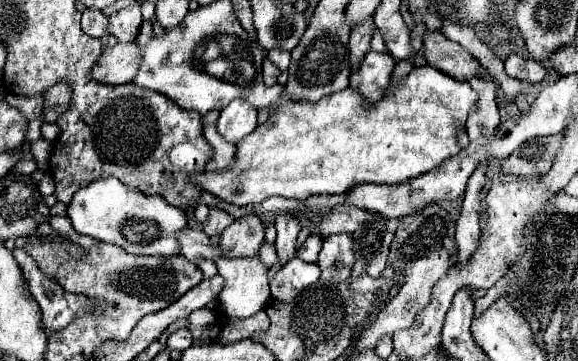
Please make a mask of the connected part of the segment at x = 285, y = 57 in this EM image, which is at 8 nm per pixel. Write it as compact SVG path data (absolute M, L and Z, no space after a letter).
M271 49L269 53L267 53L267 59L271 59L281 71L287 71L287 67L289 67L289 61L291 61L291 57L289 57L289 51L281 51L281 49Z

